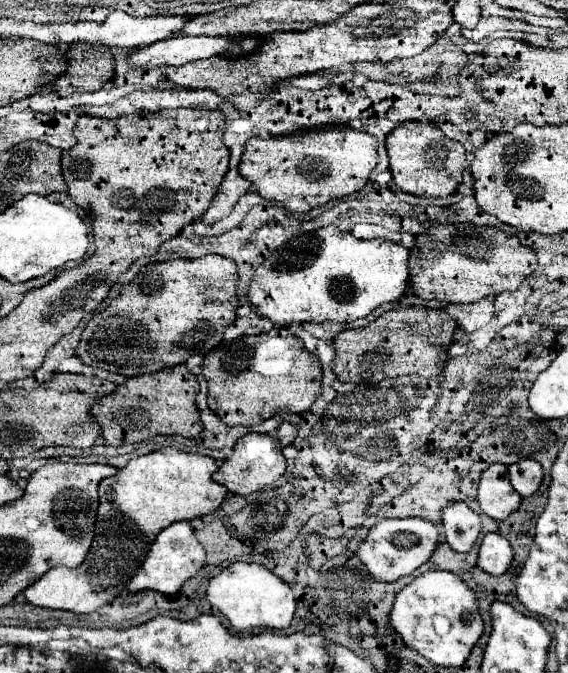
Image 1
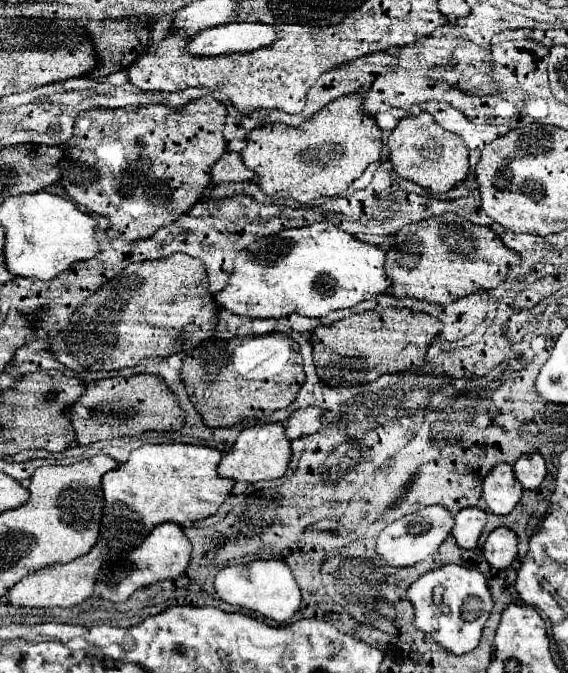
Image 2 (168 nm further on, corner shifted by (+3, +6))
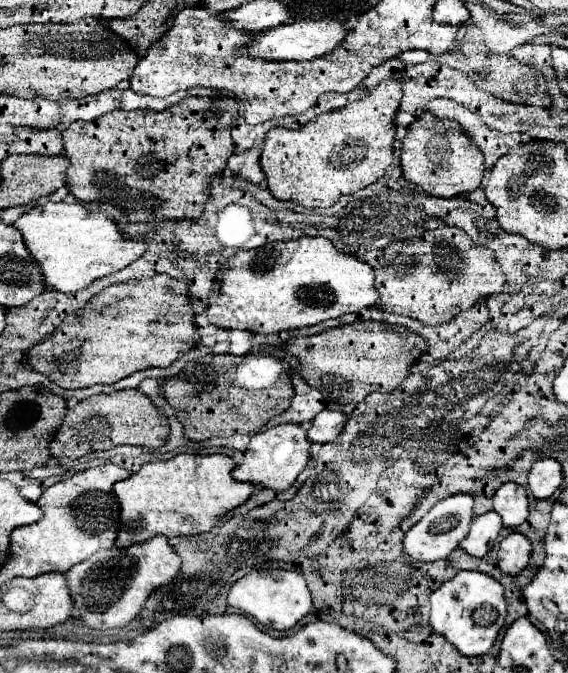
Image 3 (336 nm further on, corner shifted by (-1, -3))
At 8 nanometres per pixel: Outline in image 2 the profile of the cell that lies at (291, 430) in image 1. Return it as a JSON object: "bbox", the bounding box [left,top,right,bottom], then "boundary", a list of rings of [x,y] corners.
{"bbox":[285,407,321,441],"boundary":[[[317,407],[297,409],[285,421],[285,433],[287,433],[289,441],[303,437],[303,435],[317,433],[319,429],[321,429],[321,409],[317,409]]]}

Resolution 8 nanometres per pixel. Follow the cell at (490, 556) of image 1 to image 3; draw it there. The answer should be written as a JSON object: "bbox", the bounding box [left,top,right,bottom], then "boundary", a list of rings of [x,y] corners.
{"bbox":[499,532,531,574],"boundary":[[[511,532],[505,540],[501,540],[501,548],[499,548],[499,570],[505,574],[519,574],[523,568],[527,568],[531,558],[531,542],[519,534],[519,532]]]}

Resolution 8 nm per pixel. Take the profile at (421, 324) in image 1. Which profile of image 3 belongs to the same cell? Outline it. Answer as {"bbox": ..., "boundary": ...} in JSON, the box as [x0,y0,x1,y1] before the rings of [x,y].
{"bbox":[285,320,425,402],"boundary":[[[357,320],[315,336],[287,340],[285,352],[299,360],[299,376],[329,402],[357,402],[371,392],[391,392],[425,352],[425,340],[403,326]]]}

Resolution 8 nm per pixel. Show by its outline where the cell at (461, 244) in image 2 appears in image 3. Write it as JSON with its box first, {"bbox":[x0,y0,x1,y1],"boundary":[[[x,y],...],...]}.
{"bbox":[357,226,505,326],"boundary":[[[441,226],[437,230],[425,232],[421,238],[411,238],[403,242],[391,242],[381,252],[377,250],[377,258],[373,260],[373,252],[365,250],[359,252],[357,258],[363,262],[369,262],[369,266],[375,270],[375,290],[379,290],[379,306],[385,312],[403,314],[409,318],[415,318],[427,326],[437,326],[449,322],[457,312],[467,310],[477,300],[487,298],[495,292],[503,290],[505,274],[499,268],[493,252],[481,244],[475,244],[463,230],[453,226]]]}

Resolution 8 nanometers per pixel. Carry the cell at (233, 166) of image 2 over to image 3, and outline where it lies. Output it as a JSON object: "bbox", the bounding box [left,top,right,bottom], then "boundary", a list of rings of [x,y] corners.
{"bbox":[227,146,265,184],"boundary":[[[259,146],[249,148],[249,150],[241,152],[241,154],[233,154],[233,156],[229,158],[227,168],[229,168],[233,174],[243,176],[245,180],[249,180],[249,182],[253,182],[253,184],[259,184],[259,182],[263,182],[263,178],[265,178],[263,170],[261,170],[261,166],[259,166],[259,154],[261,154],[261,148],[259,148]]]}

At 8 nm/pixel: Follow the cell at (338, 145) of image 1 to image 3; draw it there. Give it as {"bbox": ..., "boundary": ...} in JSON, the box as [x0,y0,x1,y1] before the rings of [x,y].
{"bbox":[261,80,401,208],"boundary":[[[383,80],[371,94],[321,114],[301,130],[269,130],[261,156],[269,192],[277,200],[293,200],[303,208],[329,208],[339,196],[377,182],[393,160],[395,116],[401,96],[401,80]]]}

